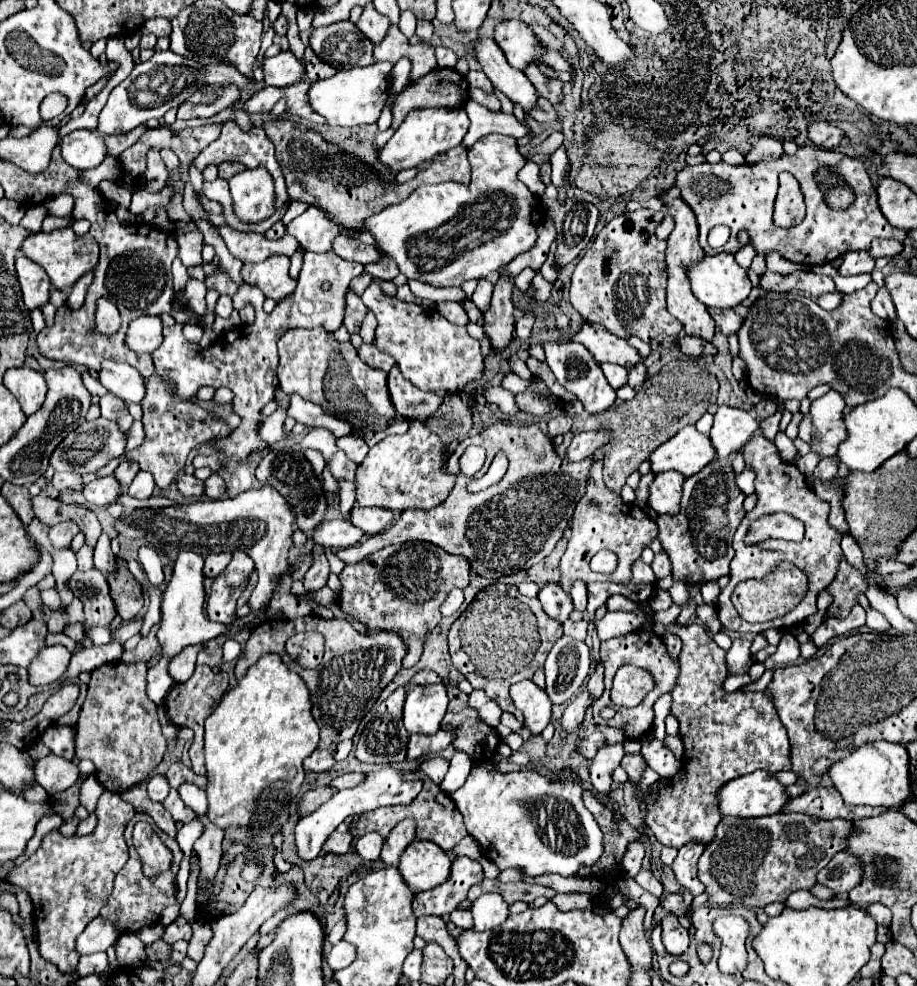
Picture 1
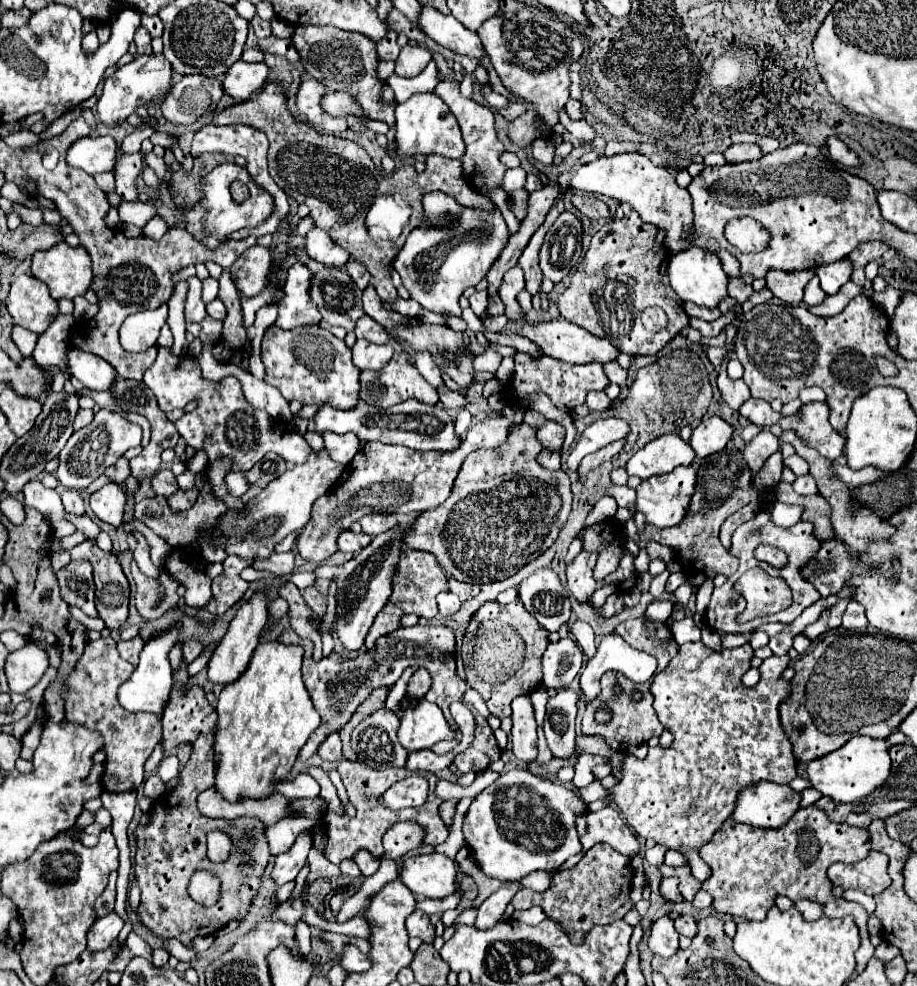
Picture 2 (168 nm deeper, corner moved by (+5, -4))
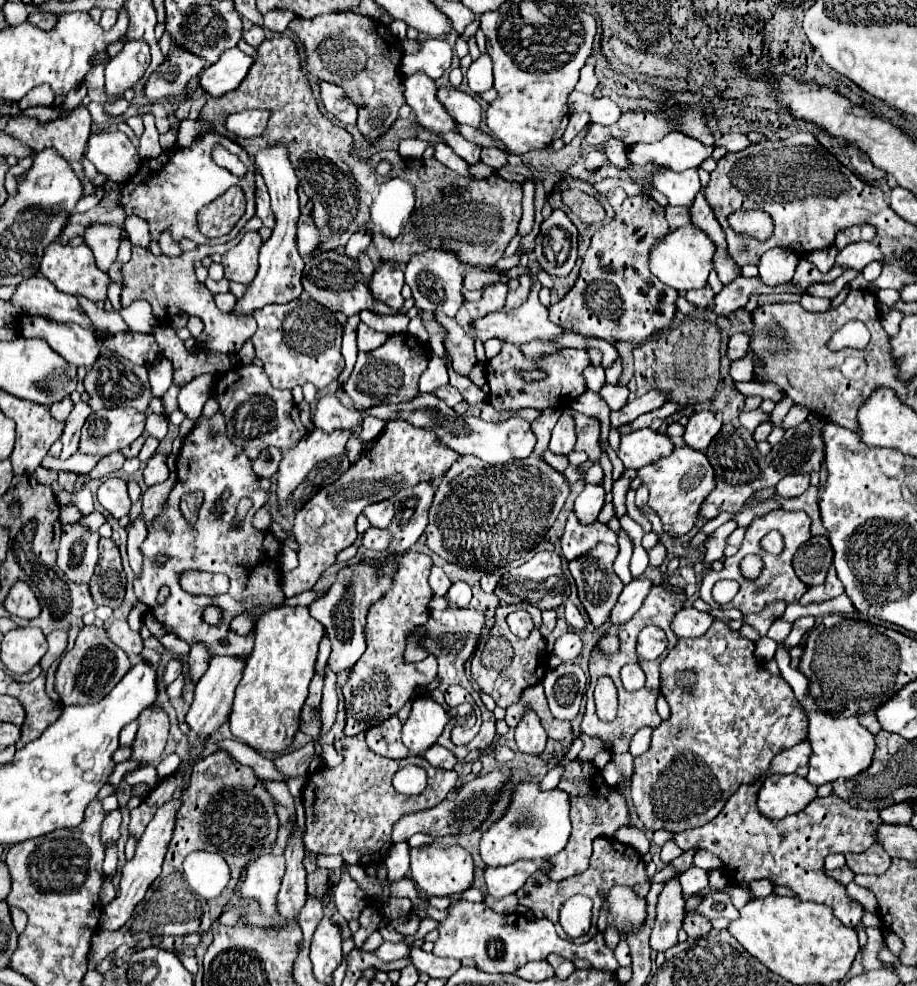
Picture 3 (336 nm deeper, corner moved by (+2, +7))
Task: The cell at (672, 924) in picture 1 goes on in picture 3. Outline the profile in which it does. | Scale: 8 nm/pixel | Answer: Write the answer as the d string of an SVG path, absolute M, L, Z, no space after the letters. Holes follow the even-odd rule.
M669 880L659 896L657 920L651 932L651 948L665 952L677 944L677 932L681 930L681 912L685 912L685 898L677 880Z

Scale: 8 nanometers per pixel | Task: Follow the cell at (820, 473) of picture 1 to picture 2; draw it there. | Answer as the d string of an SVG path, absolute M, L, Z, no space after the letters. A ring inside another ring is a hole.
M806 475L806 477L796 477L796 481L792 483L794 491L798 495L814 495L816 493L816 483L814 483L814 477L812 475Z

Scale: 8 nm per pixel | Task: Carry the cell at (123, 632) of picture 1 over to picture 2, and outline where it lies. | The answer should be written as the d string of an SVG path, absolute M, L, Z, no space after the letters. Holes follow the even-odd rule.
M100 637L98 641L88 641L82 657L64 679L66 695L66 719L70 723L94 727L104 737L106 765L102 775L104 791L136 791L144 781L144 763L152 755L154 747L162 739L162 723L154 713L128 713L118 707L118 687L132 675L134 665L120 659L116 651L116 641L112 637Z

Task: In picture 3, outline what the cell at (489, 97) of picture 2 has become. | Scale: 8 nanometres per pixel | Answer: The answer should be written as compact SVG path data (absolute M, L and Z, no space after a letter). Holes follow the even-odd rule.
M481 54L477 60L473 60L473 64L467 70L467 80L469 80L469 88L475 94L481 94L489 88L493 88L493 70L491 70L491 60L487 54Z

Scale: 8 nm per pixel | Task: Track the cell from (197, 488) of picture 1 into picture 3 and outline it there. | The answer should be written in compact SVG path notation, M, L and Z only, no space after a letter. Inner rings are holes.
M153 454L153 456L149 458L149 462L145 464L143 476L145 476L145 484L147 484L147 486L155 486L155 484L165 482L165 480L169 478L167 456L163 456L163 454Z

